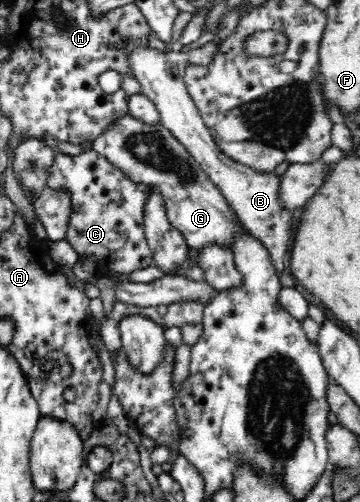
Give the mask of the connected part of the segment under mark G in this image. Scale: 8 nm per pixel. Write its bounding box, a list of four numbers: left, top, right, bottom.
[91,115,250,253]

